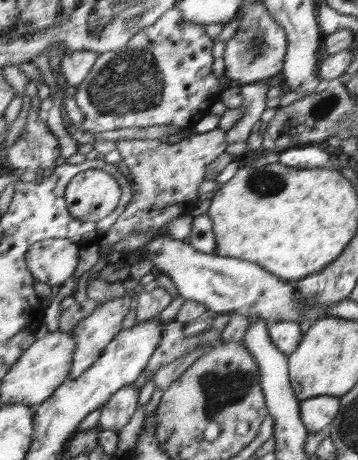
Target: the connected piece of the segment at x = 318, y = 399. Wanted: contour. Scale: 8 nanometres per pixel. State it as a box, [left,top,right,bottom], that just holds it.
[301,395,340,434]

